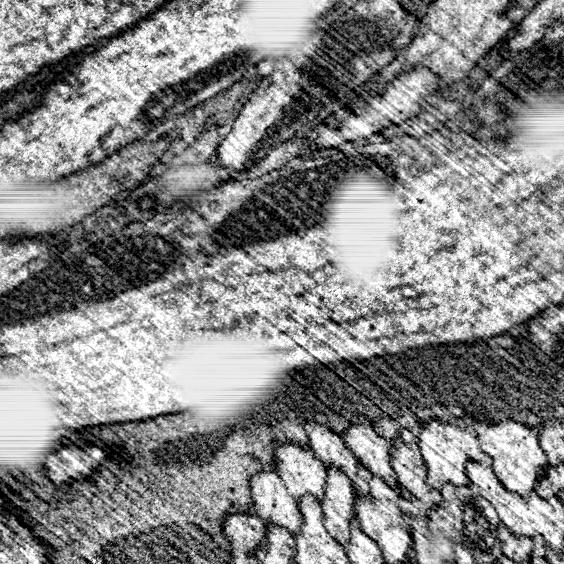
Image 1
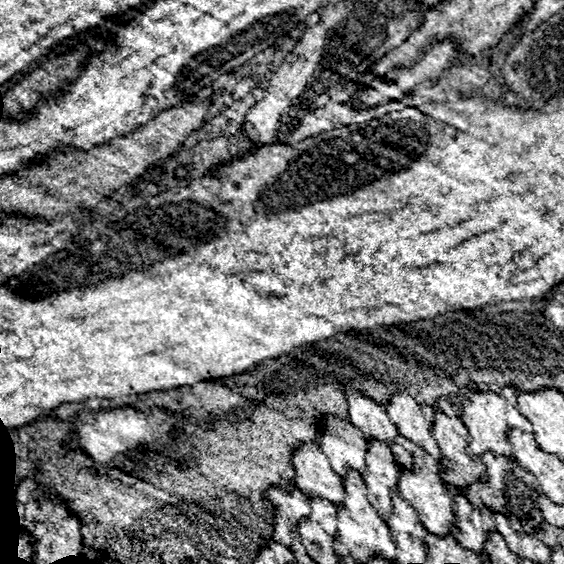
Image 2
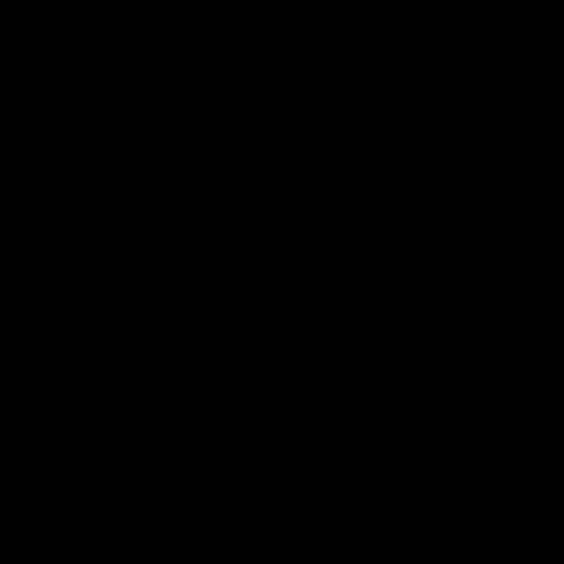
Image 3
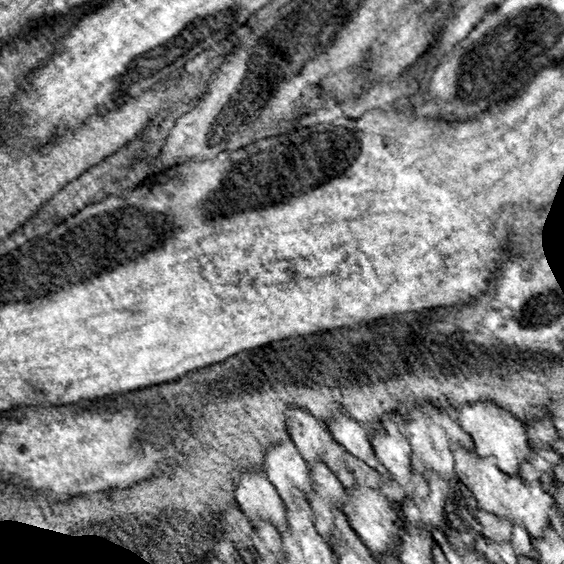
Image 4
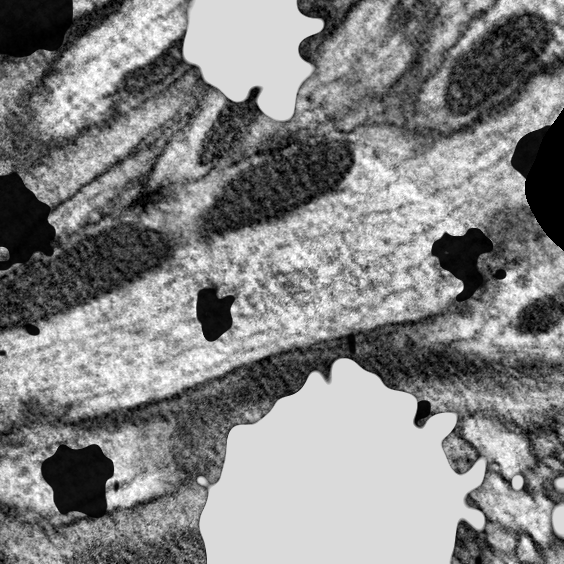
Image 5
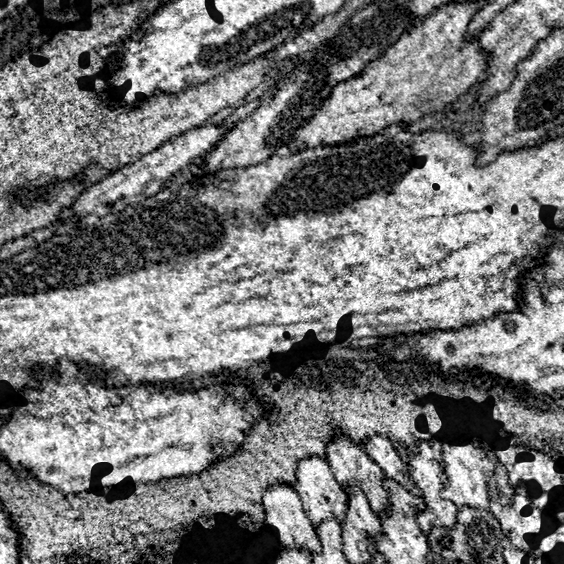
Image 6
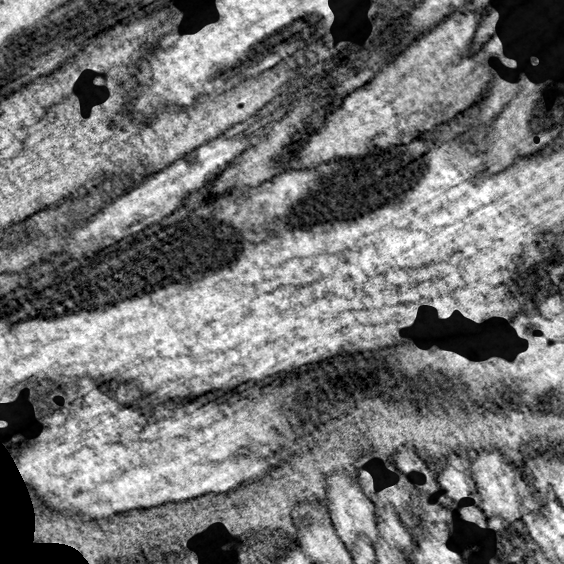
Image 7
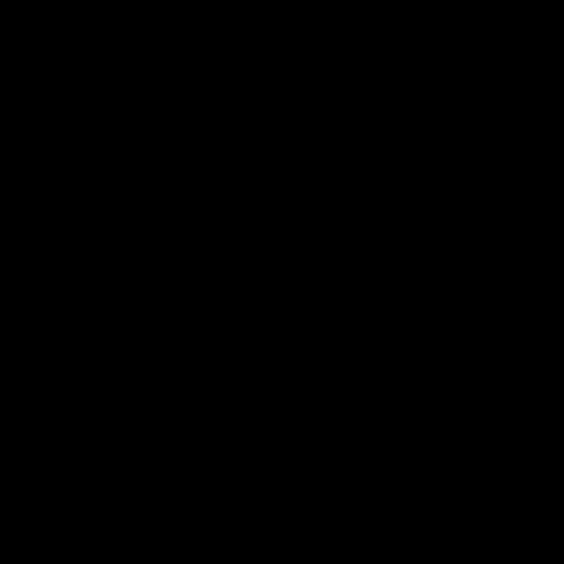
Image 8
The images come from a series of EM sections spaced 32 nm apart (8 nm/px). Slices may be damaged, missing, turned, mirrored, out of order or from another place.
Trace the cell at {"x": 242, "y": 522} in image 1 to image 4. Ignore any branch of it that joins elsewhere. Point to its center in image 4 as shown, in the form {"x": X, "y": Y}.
{"x": 238, "y": 530}

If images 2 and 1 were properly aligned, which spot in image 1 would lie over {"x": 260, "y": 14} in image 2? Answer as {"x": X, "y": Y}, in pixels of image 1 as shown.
{"x": 229, "y": 47}

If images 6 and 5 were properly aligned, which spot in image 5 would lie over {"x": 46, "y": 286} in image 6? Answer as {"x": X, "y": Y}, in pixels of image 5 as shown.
{"x": 1, "y": 328}

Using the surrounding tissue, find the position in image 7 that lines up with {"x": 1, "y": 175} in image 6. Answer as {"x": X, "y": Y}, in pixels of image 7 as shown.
{"x": 17, "y": 201}

